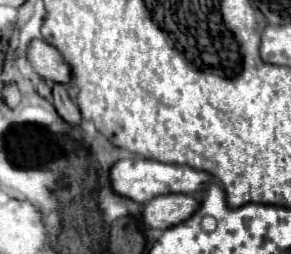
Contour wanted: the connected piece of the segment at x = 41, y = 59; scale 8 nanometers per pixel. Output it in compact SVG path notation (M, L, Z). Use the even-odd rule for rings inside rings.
M34 39L26 49L26 59L30 61L32 69L42 77L44 81L68 85L70 83L70 69L64 63L58 49L44 39Z

